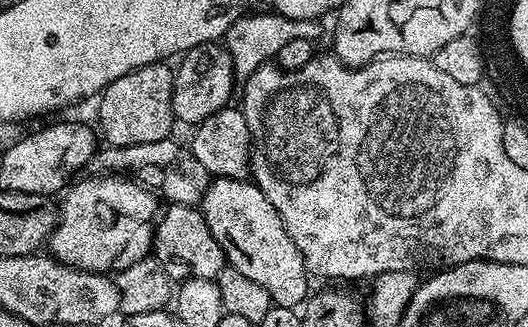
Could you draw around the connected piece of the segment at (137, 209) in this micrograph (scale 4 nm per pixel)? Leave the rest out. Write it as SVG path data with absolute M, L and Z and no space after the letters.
M124 175L93 176L97 177L74 180L64 190L59 201L57 225L49 236L47 249L53 260L62 265L85 269L88 273L108 274L116 261L116 268L122 270L150 256L159 201L145 186Z

